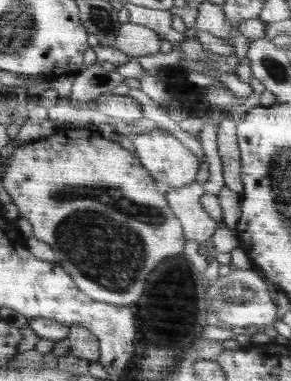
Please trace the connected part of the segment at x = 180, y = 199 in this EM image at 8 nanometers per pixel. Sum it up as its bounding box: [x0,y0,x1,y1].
[165,181,218,248]

